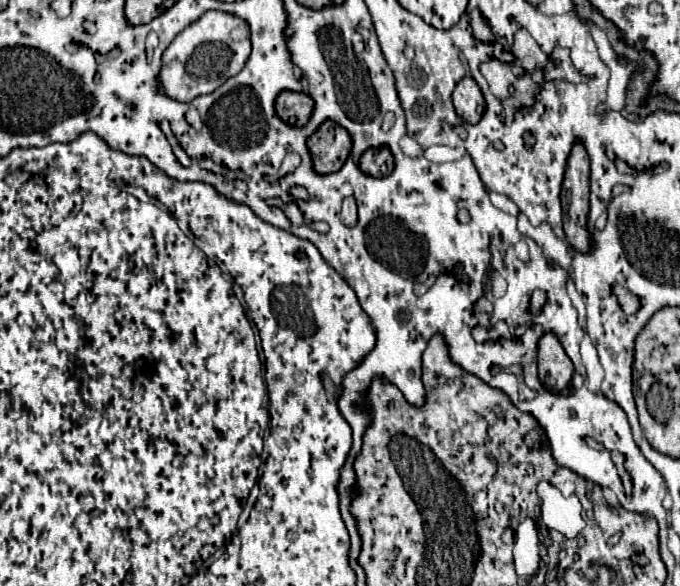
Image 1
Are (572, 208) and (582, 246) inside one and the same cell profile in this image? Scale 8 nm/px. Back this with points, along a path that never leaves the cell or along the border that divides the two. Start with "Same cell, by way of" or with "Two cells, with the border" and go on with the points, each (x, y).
Same cell, by way of (577, 228)

